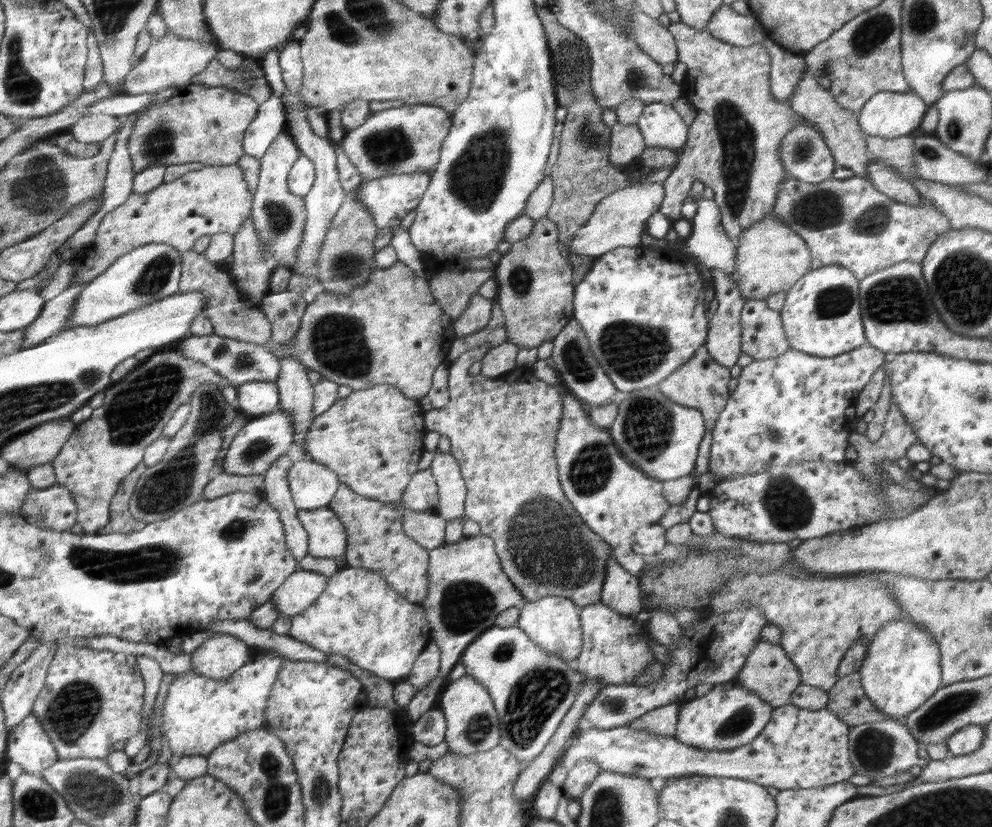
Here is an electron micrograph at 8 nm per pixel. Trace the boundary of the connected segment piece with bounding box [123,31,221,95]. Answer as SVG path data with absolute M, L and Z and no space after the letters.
M168 31L163 38L154 40L140 59L139 64L131 68L131 72L126 76L123 93L128 95L152 94L172 87L173 84L178 84L180 87L186 86L192 82L195 74L206 68L220 49L213 36L209 36L208 40L188 40L172 35L172 32Z

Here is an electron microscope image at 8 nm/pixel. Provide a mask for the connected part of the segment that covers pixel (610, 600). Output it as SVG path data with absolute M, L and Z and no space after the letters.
M608 559L601 601L617 613L634 619L643 610L644 605L639 585L640 580L637 575L628 572L615 559Z

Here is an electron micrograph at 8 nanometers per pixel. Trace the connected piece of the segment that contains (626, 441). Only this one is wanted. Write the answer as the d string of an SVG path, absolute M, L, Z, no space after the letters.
M659 387L641 388L617 401L619 414L609 427L615 446L634 464L654 479L674 480L694 470L700 440L704 436L704 418L699 409L670 400Z

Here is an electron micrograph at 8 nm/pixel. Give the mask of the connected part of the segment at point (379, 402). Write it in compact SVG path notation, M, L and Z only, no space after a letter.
M380 384L378 386L367 388L366 390L352 391L346 398L338 399L325 413L319 414L311 423L309 428L309 434L307 435L307 442L305 443L305 452L311 460L325 464L332 472L337 474L338 480L341 484L348 485L351 489L360 493L362 496L379 500L380 502L388 502L388 505L400 505L401 498L405 494L405 489L411 482L410 478L413 478L412 474L418 472L418 460L424 452L424 444L422 444L422 438L424 438L424 412L418 404L418 399L408 397L399 388L392 386L391 384Z

